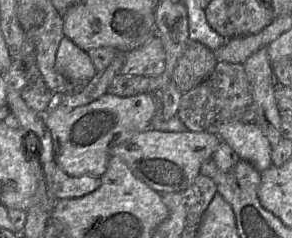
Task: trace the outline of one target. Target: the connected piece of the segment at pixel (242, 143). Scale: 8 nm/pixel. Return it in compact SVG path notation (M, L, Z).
M231 121L209 126L207 131L215 133L240 157L252 163L262 172L272 165L271 145L256 122Z

